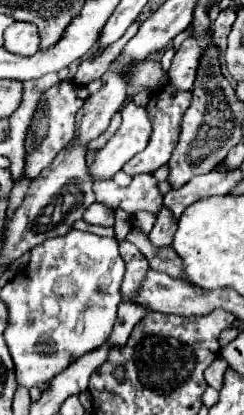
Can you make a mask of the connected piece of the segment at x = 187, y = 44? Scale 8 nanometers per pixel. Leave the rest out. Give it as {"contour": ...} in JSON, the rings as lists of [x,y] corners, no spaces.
{"contour":[[[212,32],[196,38],[188,38],[182,42],[182,46],[176,50],[172,66],[168,70],[168,80],[172,86],[180,88],[180,90],[192,90],[194,78],[196,78],[196,70],[200,66],[200,56],[204,54],[204,48],[212,46]]]}

